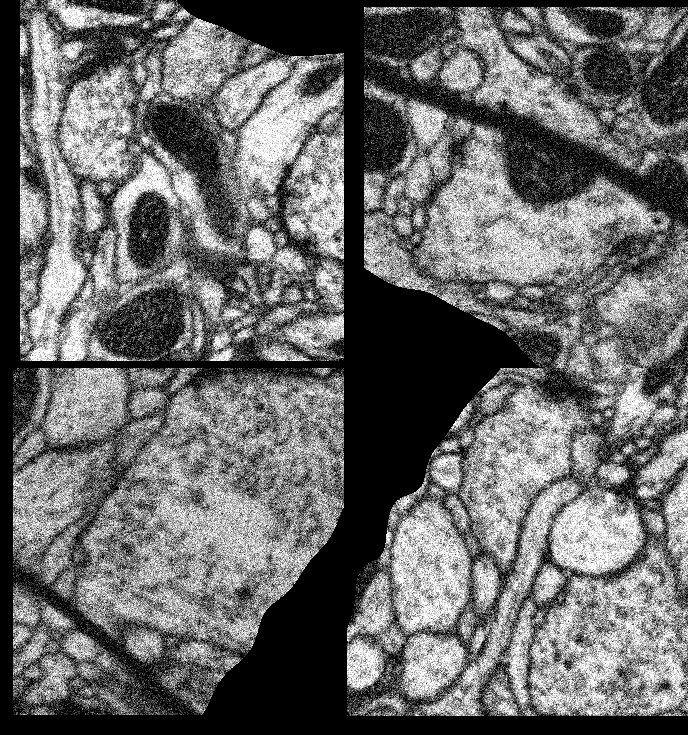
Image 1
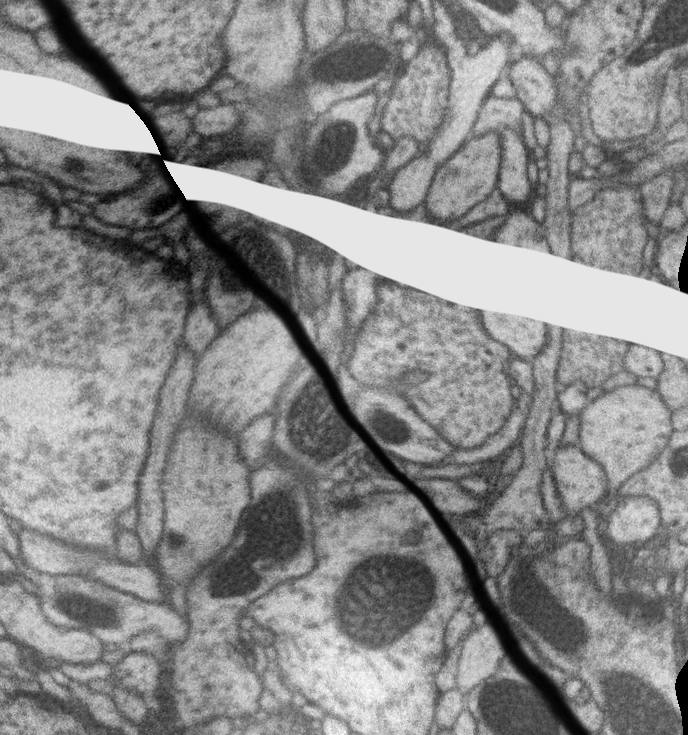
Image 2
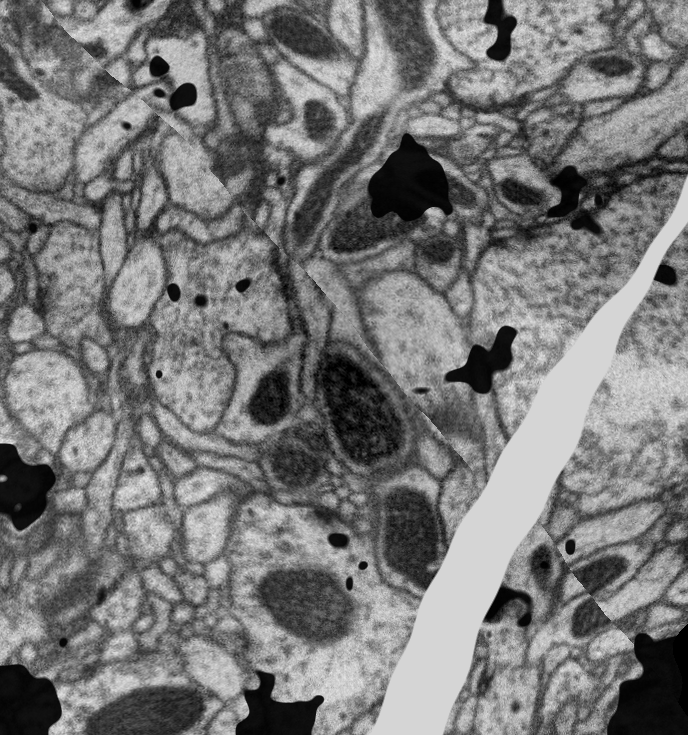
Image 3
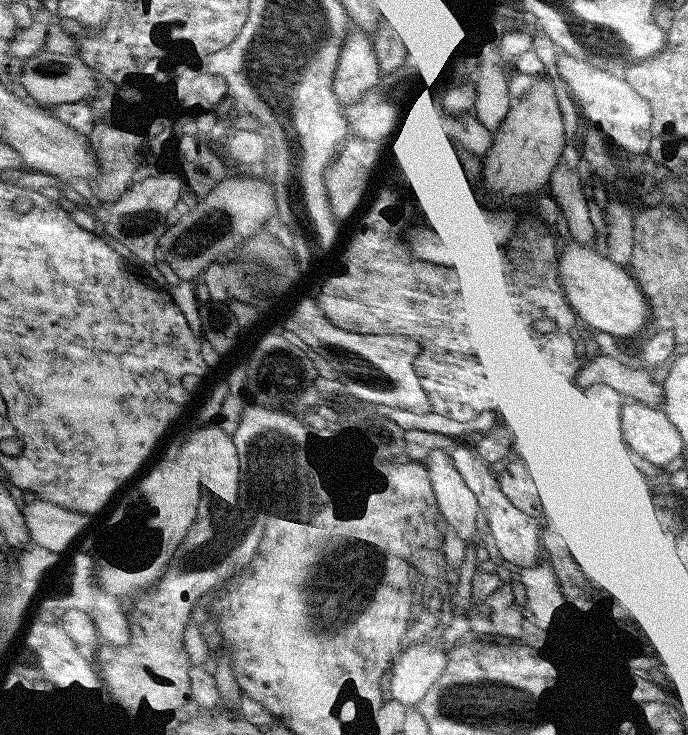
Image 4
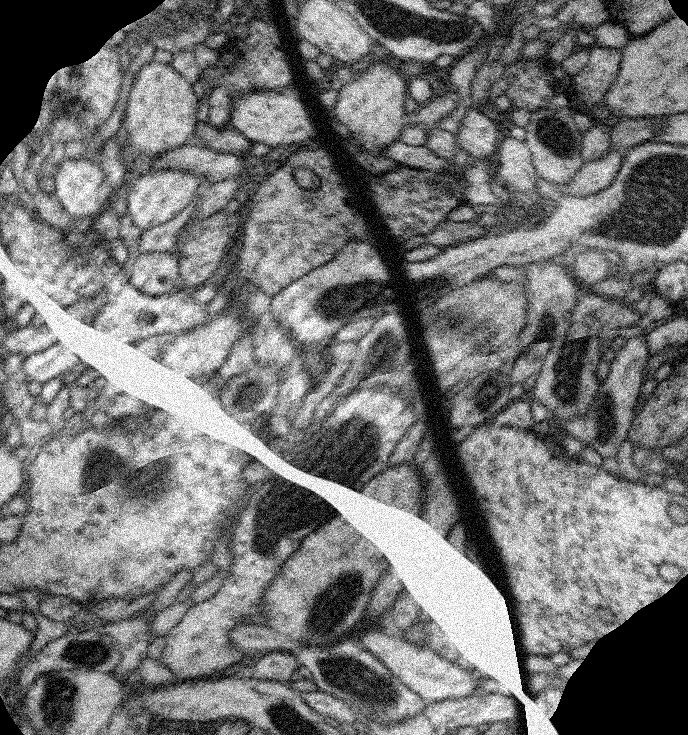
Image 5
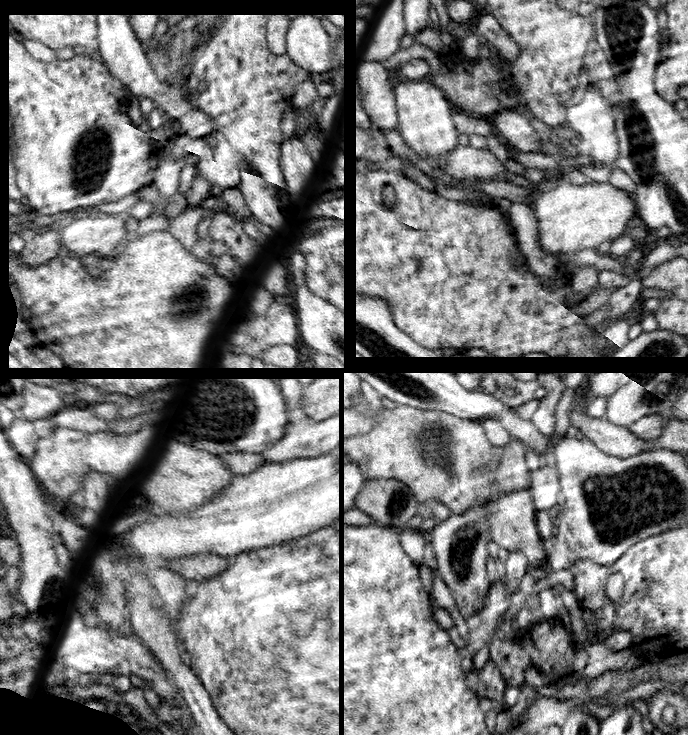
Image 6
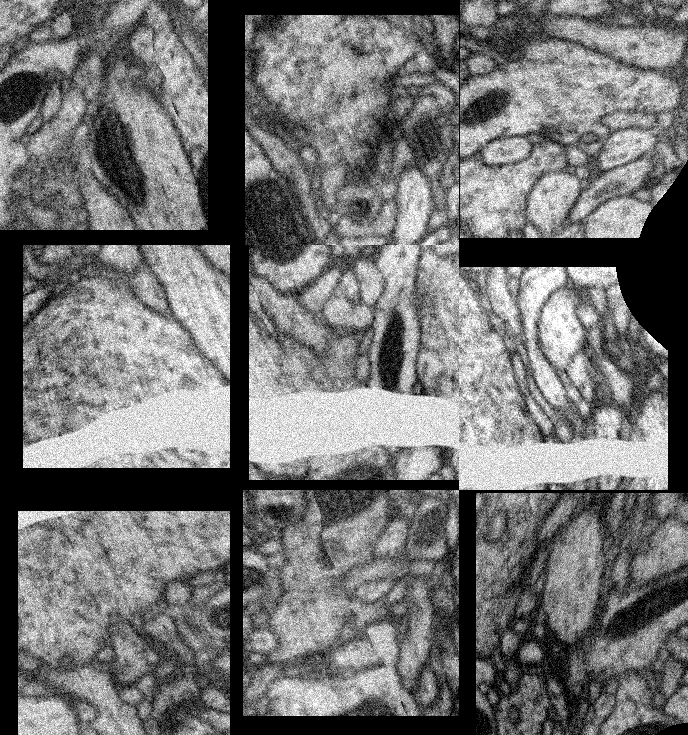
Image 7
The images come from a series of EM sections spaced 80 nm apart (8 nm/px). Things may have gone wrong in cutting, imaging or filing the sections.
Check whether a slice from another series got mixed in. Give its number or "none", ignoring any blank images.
none

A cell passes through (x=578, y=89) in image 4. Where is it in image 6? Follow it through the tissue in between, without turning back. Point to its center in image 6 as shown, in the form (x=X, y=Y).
(x=594, y=133)

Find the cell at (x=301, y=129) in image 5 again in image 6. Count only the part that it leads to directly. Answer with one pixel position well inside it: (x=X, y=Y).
(x=424, y=116)

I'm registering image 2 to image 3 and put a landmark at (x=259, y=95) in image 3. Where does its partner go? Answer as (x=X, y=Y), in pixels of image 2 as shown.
(x=399, y=124)

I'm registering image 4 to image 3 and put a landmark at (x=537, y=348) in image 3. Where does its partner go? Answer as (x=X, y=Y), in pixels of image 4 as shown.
(x=152, y=386)

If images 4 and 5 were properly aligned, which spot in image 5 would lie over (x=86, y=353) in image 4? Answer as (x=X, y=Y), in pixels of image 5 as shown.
(x=546, y=555)

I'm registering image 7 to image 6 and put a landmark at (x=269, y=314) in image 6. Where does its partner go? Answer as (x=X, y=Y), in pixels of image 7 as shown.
(x=382, y=236)

